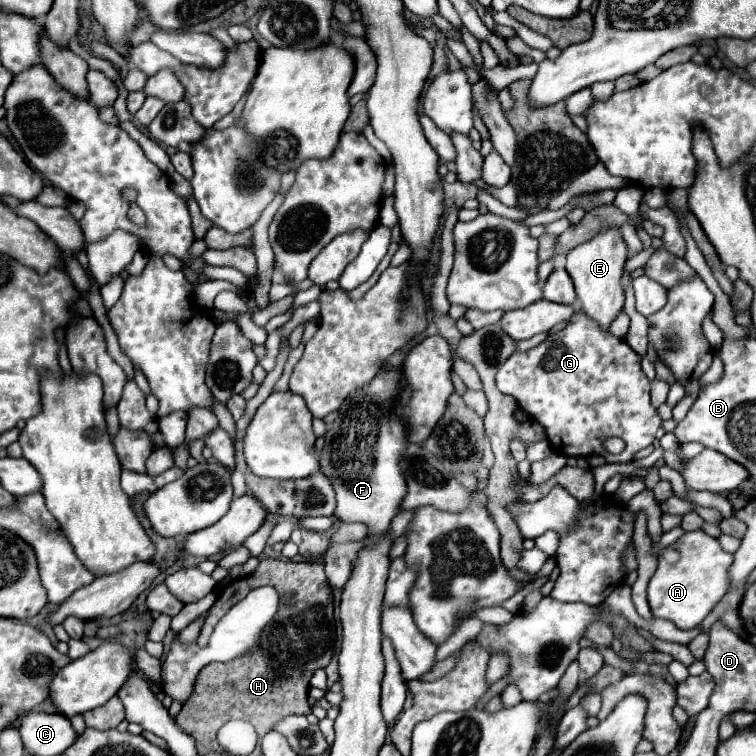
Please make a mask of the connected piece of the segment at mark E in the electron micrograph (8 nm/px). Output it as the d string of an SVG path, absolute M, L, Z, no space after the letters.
M618 228L600 232L590 242L584 242L568 252L566 258L566 270L570 272L570 278L574 282L576 294L578 294L578 306L584 314L594 318L598 326L606 332L610 324L618 318L618 314L624 308L624 290L620 284L620 276L624 272L626 264L626 242L622 240L622 234Z

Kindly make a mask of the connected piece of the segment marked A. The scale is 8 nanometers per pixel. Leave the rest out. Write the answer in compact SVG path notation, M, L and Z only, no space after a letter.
M704 530L684 532L658 556L658 568L648 584L652 616L670 620L680 630L696 628L724 598L728 588L728 564L732 564L732 554L724 552L716 538L708 536Z

